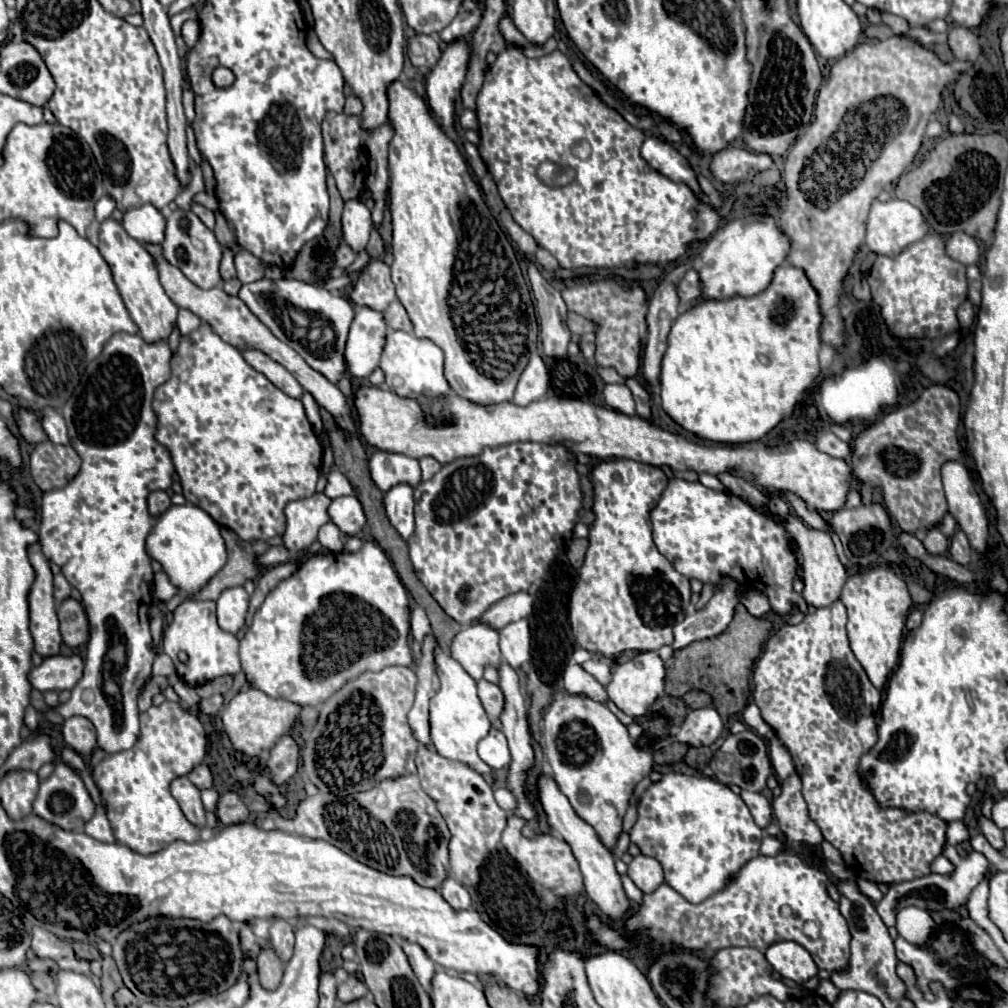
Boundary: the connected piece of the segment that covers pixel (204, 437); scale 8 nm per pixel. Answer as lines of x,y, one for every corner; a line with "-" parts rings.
206,322
190,336
180,338
180,348
172,356
172,376
166,384
158,386
152,406
158,414
156,440
172,454
184,498
206,510
220,526
234,530
242,540
266,540
274,534
282,534
284,506
316,492
322,446
306,418
302,402
290,398
264,374
256,372
242,358
240,350
226,344

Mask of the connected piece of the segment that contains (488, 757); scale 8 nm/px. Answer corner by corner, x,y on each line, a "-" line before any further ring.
490,728
488,736
478,744
478,754
490,768
504,768
510,764
510,750
506,736
496,728

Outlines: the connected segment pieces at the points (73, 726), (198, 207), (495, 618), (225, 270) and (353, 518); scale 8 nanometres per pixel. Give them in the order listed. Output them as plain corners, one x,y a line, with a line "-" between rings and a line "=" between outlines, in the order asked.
72,716
64,722
62,734
68,746
72,746
78,754
90,756
96,748
96,730
94,724
84,716
=
192,202
192,212
208,226
208,228
214,228
214,222
216,222
216,212
212,212
212,210
208,210
208,208
204,208
202,204
196,204
196,202
=
518,592
502,598
498,604
492,604
480,618
480,624
486,624
494,630
502,630
506,624
522,620
532,612
532,596
528,592
=
224,250
222,264
220,264
220,274
222,274
222,280
230,280
230,278
236,276
236,268
234,268
234,252
=
340,496
330,500
328,516
330,522
336,524
340,532
348,536
356,536
366,526
366,516
356,496

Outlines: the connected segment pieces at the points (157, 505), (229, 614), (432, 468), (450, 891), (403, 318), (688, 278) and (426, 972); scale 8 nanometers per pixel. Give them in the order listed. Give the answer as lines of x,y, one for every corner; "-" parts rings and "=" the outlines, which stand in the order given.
156,490
148,496
148,510
154,518
158,518
162,512
166,512
168,508
172,506
170,502
170,496
164,492
164,490
=
242,586
228,588
216,600
218,626
230,634
236,634
244,626
248,610
248,592
=
422,458
420,468
422,468
422,480
430,480
442,468
442,464
434,458
=
448,876
448,878
442,882
440,892
442,892
444,900
446,900
452,908
456,908
456,910
466,910
466,908
470,908
470,894
468,894
466,888
464,888
460,882
456,882
452,876
=
394,300
394,302
386,308
386,312
384,312
384,320
386,320
388,328
404,330
404,332
412,332
412,322
410,322
410,318
408,318
404,306
402,306
398,300
=
690,268
684,278
678,284
678,296
684,304
690,304
694,300
700,300
702,296
702,282
698,280
698,272
694,268
=
404,942
402,948
404,948
404,952
406,952
406,956
408,956
408,962
410,962
416,978
420,980
420,984
422,984
426,990
430,990
430,982
432,982
432,978
434,978
434,974
436,974
434,962
426,956
426,952
424,952
418,944
408,944
408,942

